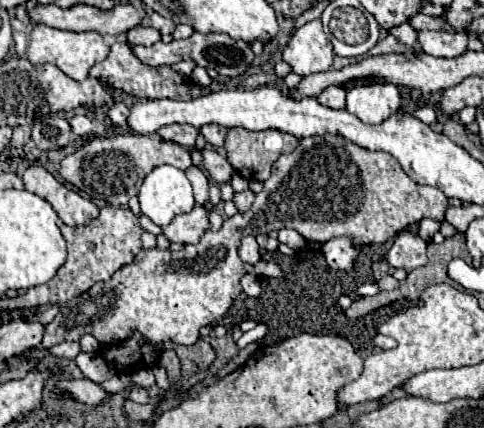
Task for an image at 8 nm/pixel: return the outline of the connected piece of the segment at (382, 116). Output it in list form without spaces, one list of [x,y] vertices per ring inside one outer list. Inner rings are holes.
[[[366,84],[348,90],[346,110],[364,124],[380,124],[392,116],[400,106],[400,88],[394,84]]]

